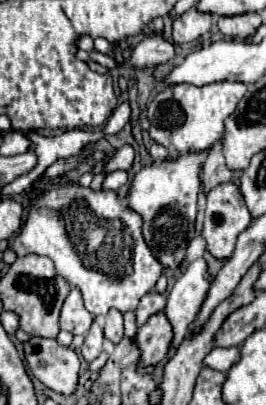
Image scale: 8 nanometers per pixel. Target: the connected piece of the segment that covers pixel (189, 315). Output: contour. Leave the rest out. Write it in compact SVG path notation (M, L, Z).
M204 258L190 262L188 270L176 280L174 288L168 294L168 304L164 314L172 324L172 348L178 348L184 336L188 334L192 322L196 320L204 298L210 290L210 276L206 272Z

